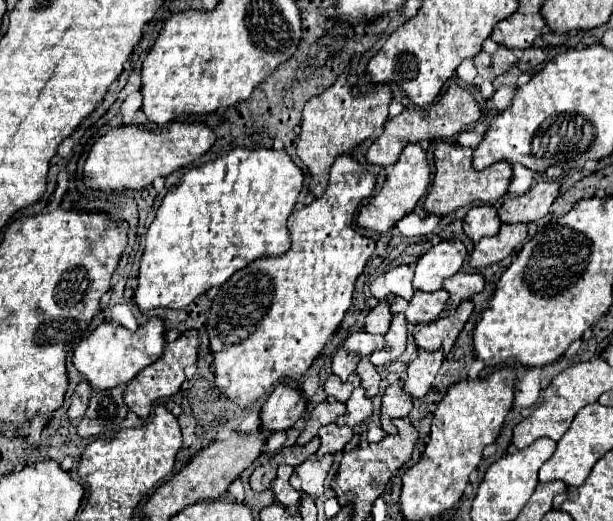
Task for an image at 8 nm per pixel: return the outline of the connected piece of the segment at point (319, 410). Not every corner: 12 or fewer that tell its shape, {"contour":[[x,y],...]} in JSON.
{"contour":[[337,400],[317,404],[297,442],[301,446],[317,436],[321,426],[345,414]]}

